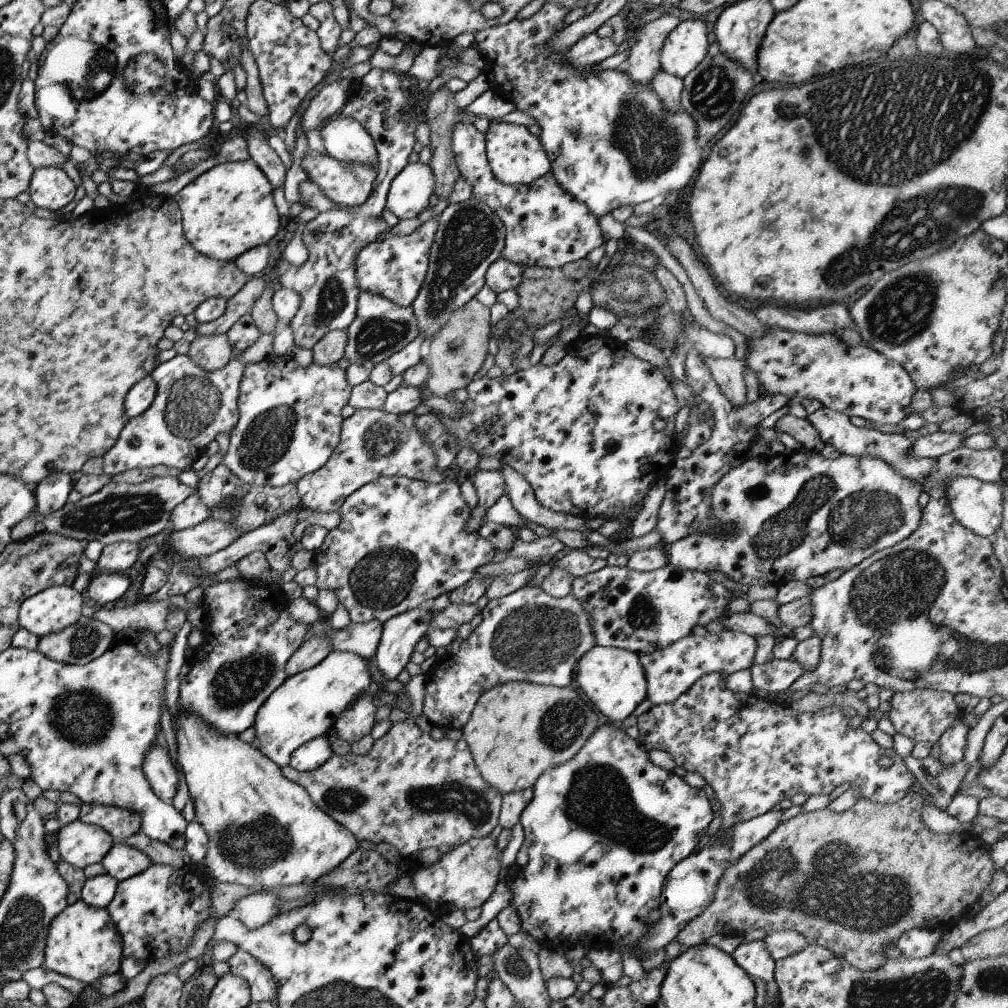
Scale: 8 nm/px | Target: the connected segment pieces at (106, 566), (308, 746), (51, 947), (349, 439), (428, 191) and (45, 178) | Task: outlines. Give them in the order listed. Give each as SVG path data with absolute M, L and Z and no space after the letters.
M125 541L102 545L96 562L96 573L122 573L136 561L141 547L140 544Z
M318 736L298 746L289 759L289 766L298 771L319 768L333 753L329 745L331 736Z
M80 898L67 905L49 923L42 966L85 985L120 970L122 942L105 909L86 905Z
M357 409L351 416L343 419L340 426L340 435L334 451L327 462L315 472L304 474L295 484L301 501L301 506L317 512L333 512L343 504L354 490L379 477L393 475L407 477L429 484L437 484L443 481L445 474L436 467L436 454L433 452L431 442L426 441L425 435L414 425L416 412L401 413L394 415L383 409Z
M407 163L390 182L386 207L400 221L412 219L425 210L434 192L434 178L428 164Z
M41 167L33 169L26 193L35 207L57 212L73 200L76 188L59 167Z

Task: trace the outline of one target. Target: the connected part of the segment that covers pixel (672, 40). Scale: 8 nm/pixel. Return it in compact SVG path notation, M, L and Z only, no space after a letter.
M701 20L679 22L663 41L659 53L660 68L683 80L705 58L708 46L707 28Z

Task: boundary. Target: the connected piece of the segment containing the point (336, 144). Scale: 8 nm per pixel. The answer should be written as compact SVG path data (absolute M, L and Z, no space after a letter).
M337 115L327 120L319 130L327 156L341 162L376 168L376 148L369 134L356 120Z

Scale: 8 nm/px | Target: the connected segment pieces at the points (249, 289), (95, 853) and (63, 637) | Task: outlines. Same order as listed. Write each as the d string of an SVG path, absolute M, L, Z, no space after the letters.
M252 276L230 299L221 316L210 323L197 323L194 328L197 335L216 335L226 333L238 318L248 312L252 304L261 296L267 281L261 277Z
M78 818L56 832L60 860L78 869L100 862L112 843L111 835L102 828L85 824Z
M82 615L71 626L38 639L36 650L64 665L84 665L101 656L115 638L109 626Z

